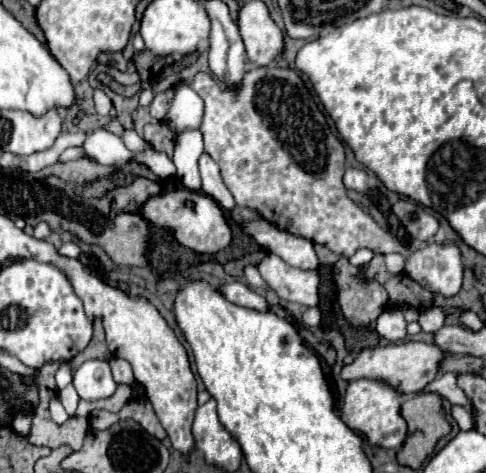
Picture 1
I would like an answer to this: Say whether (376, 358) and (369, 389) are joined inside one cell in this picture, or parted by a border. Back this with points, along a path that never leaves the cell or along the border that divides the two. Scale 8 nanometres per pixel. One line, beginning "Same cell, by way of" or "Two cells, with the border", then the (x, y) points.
Two cells, with the border (349, 383), (360, 378), (383, 380), (396, 388), (396, 390), (402, 392), (404, 397)

